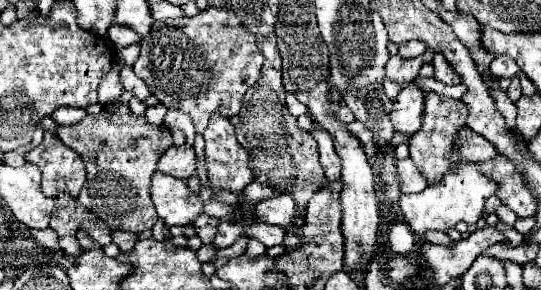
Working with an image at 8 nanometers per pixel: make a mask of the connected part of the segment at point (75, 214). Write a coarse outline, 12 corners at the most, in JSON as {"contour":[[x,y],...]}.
{"contour":[[59,196],[49,224],[67,256],[79,256],[83,230],[101,246],[109,226],[71,196]]}

